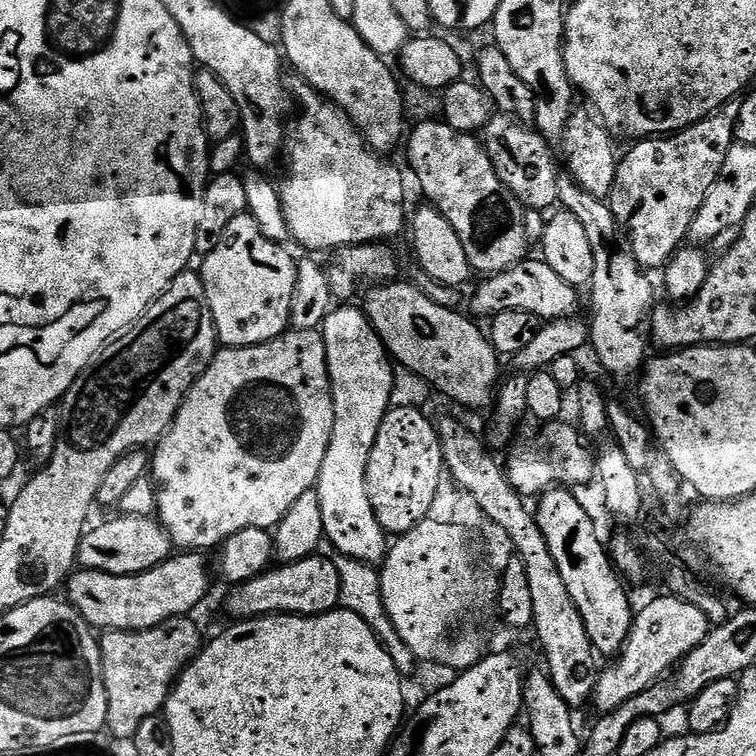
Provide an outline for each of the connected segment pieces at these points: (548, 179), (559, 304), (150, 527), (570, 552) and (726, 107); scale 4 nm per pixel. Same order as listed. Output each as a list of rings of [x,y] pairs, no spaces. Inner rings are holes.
[[[494,114],[483,129],[482,143],[494,163],[498,178],[525,209],[548,210],[557,203],[558,171],[556,172],[556,160],[552,157],[553,145],[545,140],[535,127],[515,120],[513,116]]]
[[[526,258],[522,263],[516,264],[510,271],[489,275],[480,284],[476,297],[472,300],[472,308],[477,317],[491,318],[497,312],[516,309],[532,313],[543,321],[569,319],[573,317],[578,306],[579,291],[568,282],[564,282],[555,274],[548,263],[542,258]]]
[[[116,514],[113,520],[108,520],[105,524],[100,524],[97,528],[89,527],[84,533],[78,546],[76,559],[79,567],[93,572],[105,572],[115,576],[129,576],[150,570],[158,566],[161,562],[173,555],[174,545],[172,539],[168,537],[168,532],[160,523],[159,519],[152,516],[130,516],[127,514]]]
[[[564,486],[547,489],[534,515],[566,590],[570,590],[570,598],[586,626],[586,634],[593,648],[601,657],[615,658],[632,633],[634,613],[628,601],[629,591],[623,588],[616,576],[618,574],[596,532],[593,518],[568,490],[570,489]]]
[[[734,99],[728,104],[723,104],[717,112],[702,122],[685,128],[682,132],[663,138],[645,138],[633,143],[629,147],[632,149],[625,156],[623,153],[619,157],[610,203],[614,218],[620,223],[626,243],[632,250],[632,257],[640,263],[641,268],[663,269],[676,253],[676,249],[688,240],[690,222],[694,222],[702,202],[706,202],[706,194],[710,194],[710,186],[714,186],[722,170],[722,162],[726,162],[726,154],[730,154],[736,139],[739,109],[740,100]]]

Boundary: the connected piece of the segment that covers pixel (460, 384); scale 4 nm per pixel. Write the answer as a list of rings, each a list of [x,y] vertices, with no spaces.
[[[400,283],[369,287],[368,297],[362,301],[364,314],[372,323],[372,329],[382,338],[389,357],[399,367],[408,368],[420,376],[437,393],[440,391],[468,408],[487,409],[493,403],[494,389],[498,384],[498,357],[491,339],[480,333],[475,319],[467,320],[462,313],[435,304],[414,285]]]

